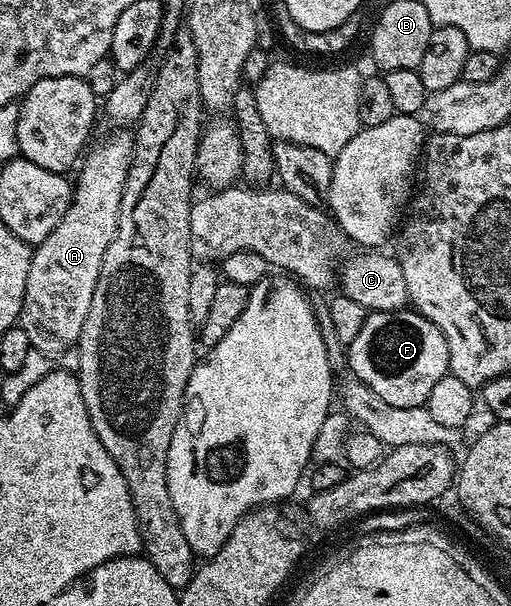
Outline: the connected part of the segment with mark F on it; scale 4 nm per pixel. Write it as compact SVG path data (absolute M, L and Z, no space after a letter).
M414 309L370 312L361 333L347 347L350 374L389 405L422 407L441 377L449 374L449 345L445 333Z

